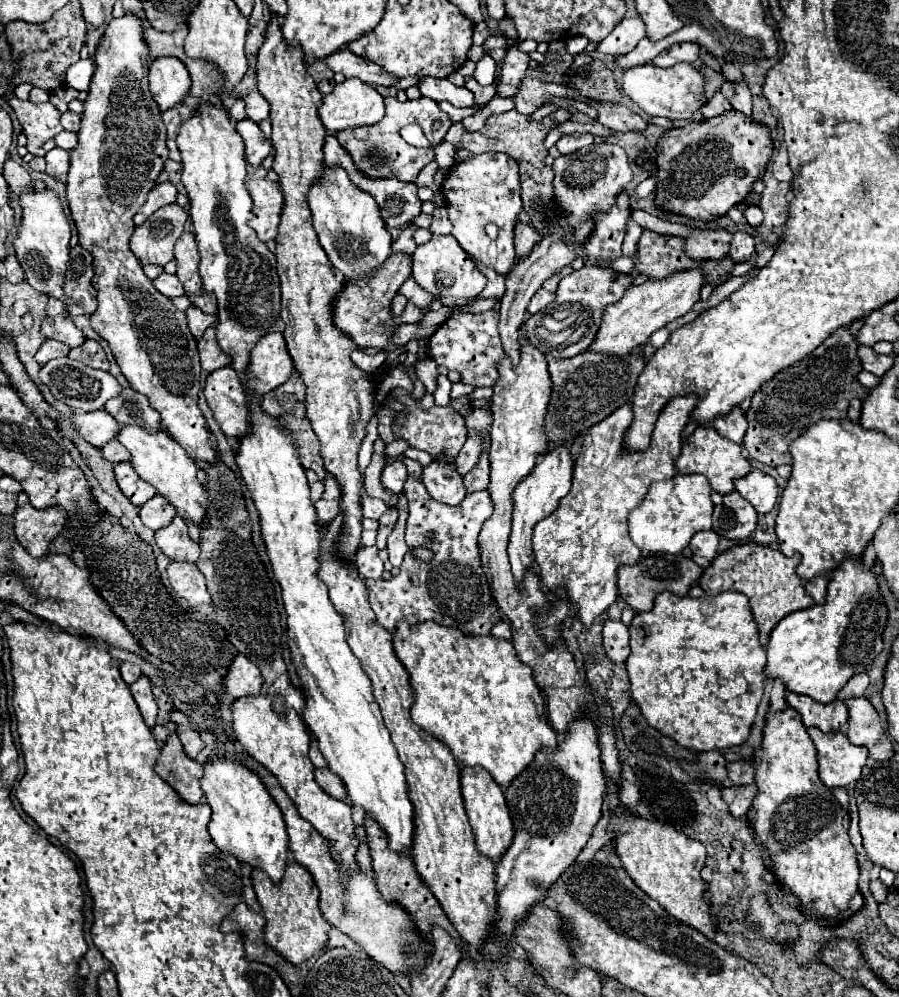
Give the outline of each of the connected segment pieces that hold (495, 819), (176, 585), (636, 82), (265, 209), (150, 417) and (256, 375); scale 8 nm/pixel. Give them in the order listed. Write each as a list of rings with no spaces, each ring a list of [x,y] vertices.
[[[462,766],[460,768],[460,788],[462,788],[462,798],[464,798],[464,806],[470,818],[470,826],[474,830],[476,836],[476,848],[480,854],[498,860],[506,848],[512,842],[514,836],[514,828],[512,828],[512,818],[504,800],[504,792],[502,786],[498,786],[494,782],[494,778],[490,776],[490,772],[486,772],[484,768],[470,768],[470,766]]]
[[[170,562],[168,580],[176,598],[186,598],[190,606],[210,604],[210,594],[206,590],[206,578],[192,562]]]
[[[654,64],[636,66],[624,72],[622,90],[648,116],[664,116],[668,120],[686,120],[706,104],[704,74],[692,64],[676,64],[672,68],[658,68]]]
[[[248,180],[246,188],[252,196],[252,220],[250,228],[256,230],[258,238],[262,242],[274,240],[278,234],[280,224],[280,212],[282,212],[282,190],[278,184],[268,180]]]
[[[126,388],[120,396],[108,400],[106,412],[114,416],[114,420],[118,420],[118,424],[122,426],[134,424],[140,428],[148,428],[148,432],[158,432],[162,428],[160,416],[150,408],[148,398],[132,388]]]
[[[280,332],[262,336],[250,350],[250,366],[246,368],[246,386],[256,394],[266,394],[288,380],[294,372],[294,362],[286,350]]]

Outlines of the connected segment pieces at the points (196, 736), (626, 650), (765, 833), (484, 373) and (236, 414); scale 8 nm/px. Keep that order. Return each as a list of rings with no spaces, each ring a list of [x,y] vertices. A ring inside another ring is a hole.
[[[174,710],[170,714],[170,720],[178,724],[178,730],[176,734],[180,736],[180,742],[184,746],[184,752],[186,756],[190,756],[192,760],[198,758],[198,754],[204,750],[204,742],[200,738],[200,732],[194,728],[194,724],[190,722],[190,718],[186,714],[182,714],[180,710]]]
[[[606,620],[604,622],[604,648],[612,662],[624,662],[630,654],[628,626],[624,626],[620,620]]]
[[[790,706],[768,716],[764,726],[762,754],[756,764],[756,786],[758,794],[754,798],[754,832],[766,846],[772,862],[774,874],[782,886],[796,894],[804,908],[814,912],[818,918],[836,918],[848,908],[848,900],[858,892],[858,858],[856,850],[848,838],[848,812],[834,798],[818,778],[816,748],[802,724],[798,712]]]
[[[488,310],[480,314],[454,314],[450,316],[430,338],[428,356],[436,360],[436,364],[446,366],[448,370],[456,370],[462,376],[462,382],[478,386],[494,386],[498,380],[496,364],[506,356],[500,336],[498,336],[498,312]]]
[[[230,366],[214,370],[206,378],[204,394],[222,432],[228,438],[244,438],[250,430],[250,406],[238,374]]]

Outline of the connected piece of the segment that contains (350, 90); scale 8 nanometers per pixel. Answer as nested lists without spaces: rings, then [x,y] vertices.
[[[346,78],[342,84],[336,84],[332,94],[324,96],[324,102],[320,106],[320,120],[326,126],[330,134],[336,134],[344,128],[364,126],[364,124],[376,124],[384,116],[384,98],[372,88],[370,84],[364,84],[358,78]]]

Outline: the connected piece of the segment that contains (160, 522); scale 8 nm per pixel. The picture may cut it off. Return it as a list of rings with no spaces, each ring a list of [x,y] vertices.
[[[156,494],[156,496],[150,498],[144,506],[140,506],[138,516],[140,516],[140,520],[142,520],[148,528],[160,530],[160,528],[164,528],[164,526],[168,526],[168,524],[172,522],[172,518],[176,516],[176,510],[170,508],[170,504],[168,504],[162,496]]]

